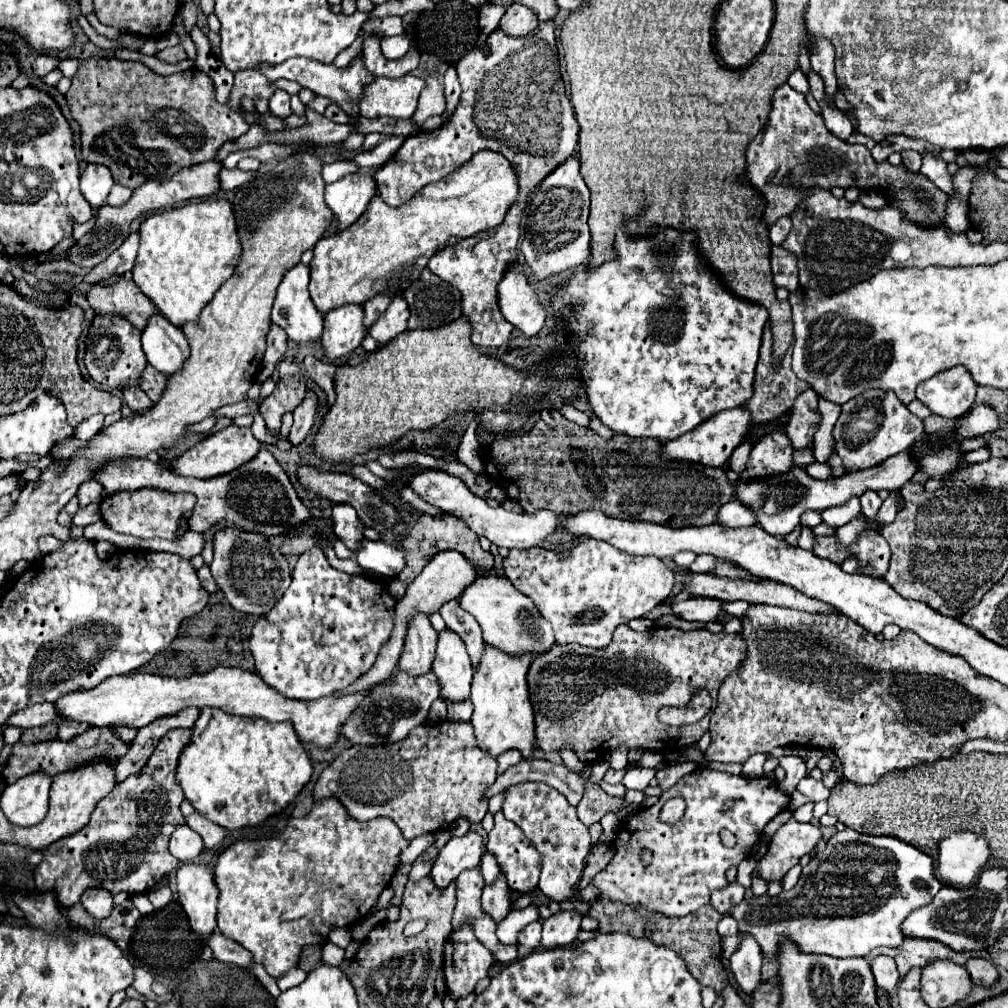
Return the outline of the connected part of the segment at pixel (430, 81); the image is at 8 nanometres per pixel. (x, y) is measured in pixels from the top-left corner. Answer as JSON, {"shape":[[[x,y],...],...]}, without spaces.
{"shape":[[[431,74],[431,76],[425,76],[425,82],[427,82],[427,88],[423,90],[421,98],[419,98],[419,106],[415,110],[415,116],[411,118],[415,122],[415,130],[421,132],[423,130],[423,122],[429,118],[429,116],[435,116],[435,114],[443,114],[445,110],[445,98],[443,98],[443,86],[439,84],[439,80]]]}

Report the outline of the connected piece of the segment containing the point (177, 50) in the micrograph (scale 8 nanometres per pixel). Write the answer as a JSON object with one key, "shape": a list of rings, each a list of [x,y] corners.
{"shape":[[[173,46],[173,48],[165,48],[165,50],[157,52],[155,58],[159,58],[161,62],[167,62],[167,64],[177,64],[177,62],[185,60],[187,54],[185,54],[185,50],[181,46]]]}

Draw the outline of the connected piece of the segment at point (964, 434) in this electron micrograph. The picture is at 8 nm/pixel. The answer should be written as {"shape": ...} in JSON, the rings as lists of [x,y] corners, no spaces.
{"shape":[[[975,406],[967,416],[961,418],[957,432],[959,436],[953,440],[963,440],[963,438],[975,438],[985,432],[993,432],[999,428],[997,414],[989,406]]]}

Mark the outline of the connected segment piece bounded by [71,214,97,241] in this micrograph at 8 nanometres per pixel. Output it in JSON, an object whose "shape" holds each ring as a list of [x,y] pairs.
{"shape":[[[95,214],[88,222],[84,224],[78,224],[71,220],[73,226],[73,237],[77,241],[82,238],[87,232],[90,232],[97,220],[97,214]]]}

